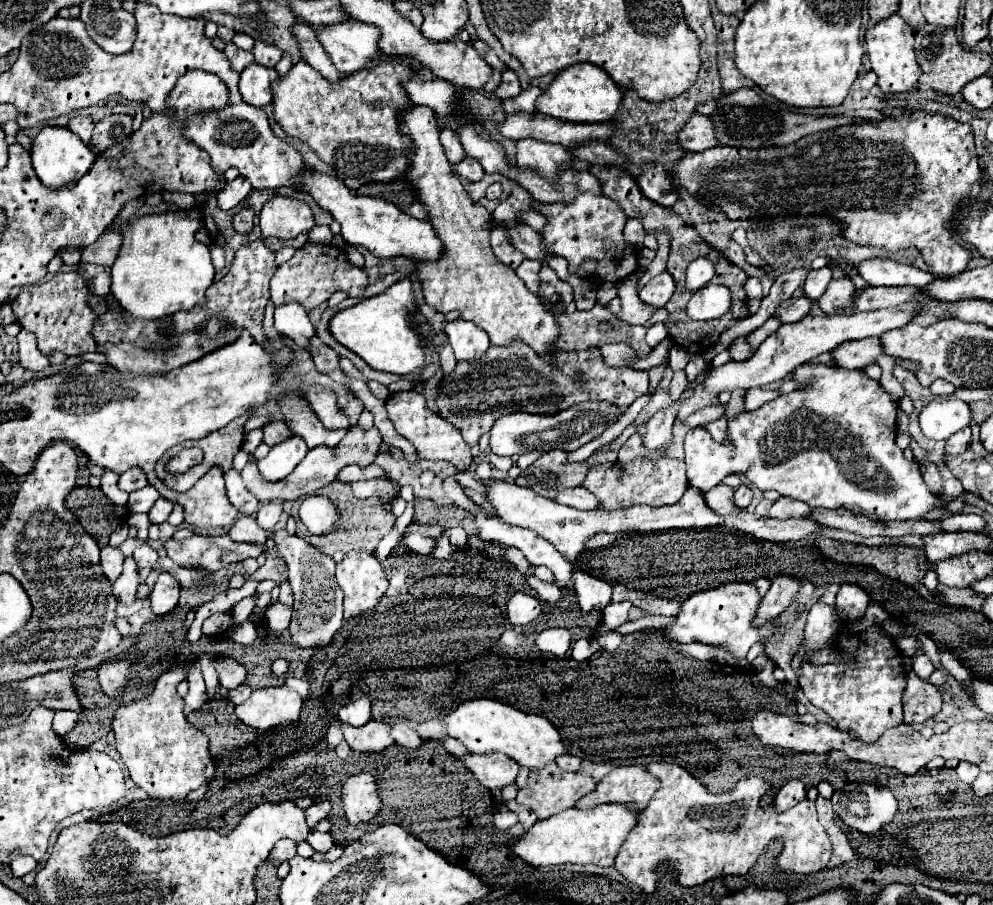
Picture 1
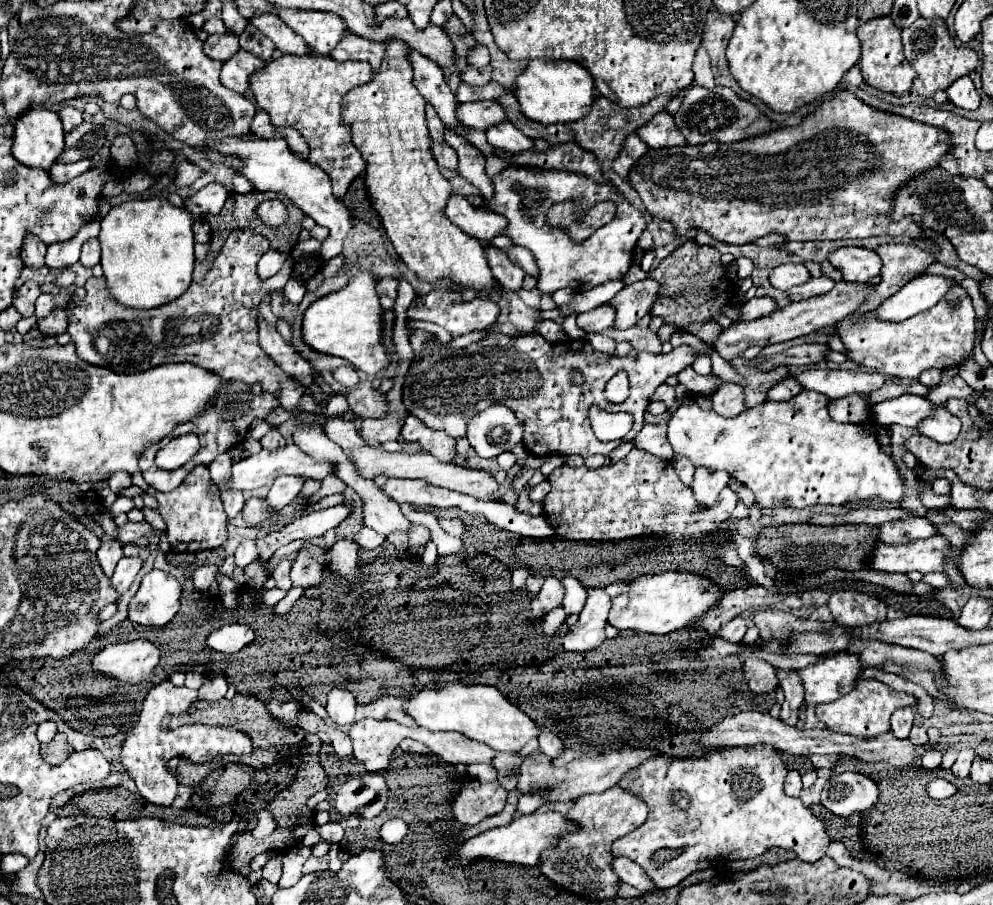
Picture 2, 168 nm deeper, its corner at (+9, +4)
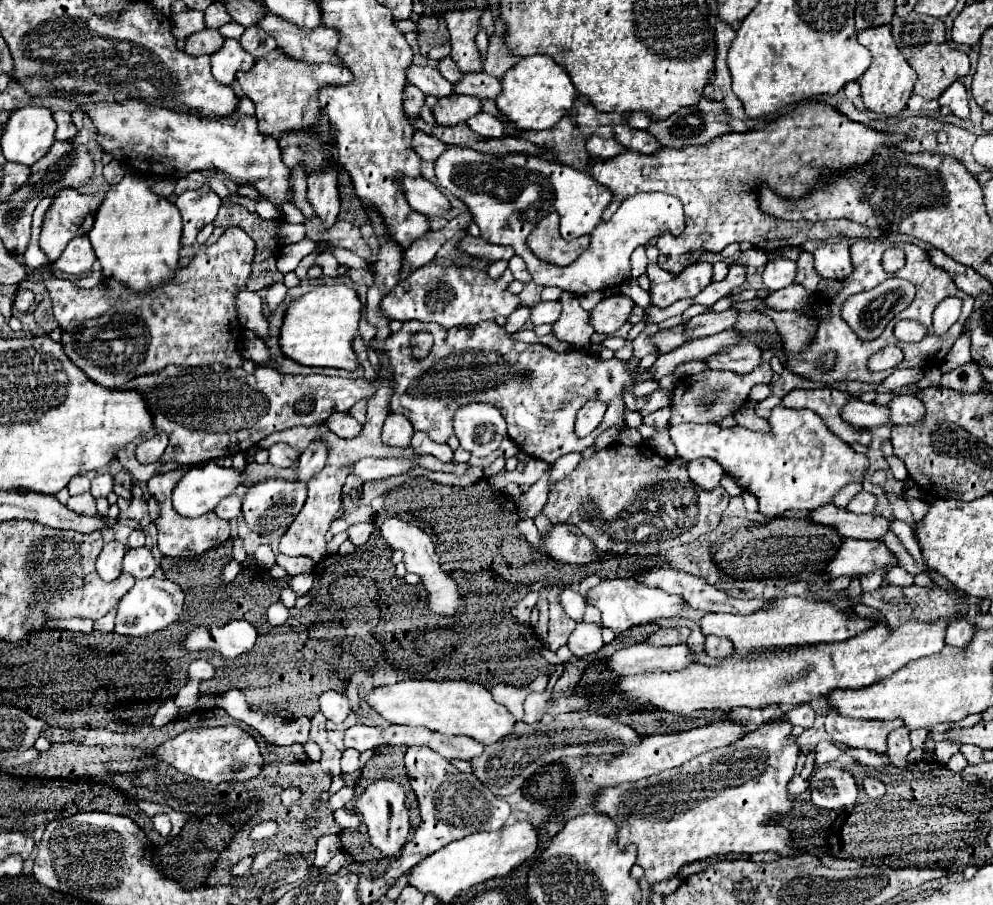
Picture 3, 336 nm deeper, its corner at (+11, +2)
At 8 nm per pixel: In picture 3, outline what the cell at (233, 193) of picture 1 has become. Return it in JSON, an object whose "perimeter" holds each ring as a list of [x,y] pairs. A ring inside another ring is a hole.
{"perimeter":[[[205,186],[205,188],[183,192],[175,204],[177,204],[181,218],[183,218],[181,242],[183,242],[183,246],[191,246],[191,244],[195,244],[199,230],[205,224],[215,220],[219,206],[221,206],[221,198]]]}

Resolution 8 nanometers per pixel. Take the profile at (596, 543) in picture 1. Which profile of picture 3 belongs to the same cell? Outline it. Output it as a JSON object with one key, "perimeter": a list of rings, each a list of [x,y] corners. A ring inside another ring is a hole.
{"perimeter":[[[609,446],[595,454],[583,456],[579,466],[559,482],[551,484],[549,502],[543,506],[543,514],[555,522],[569,522],[577,526],[597,550],[613,552],[621,556],[653,556],[665,554],[667,550],[693,542],[699,536],[717,528],[725,508],[729,504],[729,494],[717,486],[711,492],[703,492],[691,482],[687,470],[675,460],[661,458],[655,450],[647,446]]]}

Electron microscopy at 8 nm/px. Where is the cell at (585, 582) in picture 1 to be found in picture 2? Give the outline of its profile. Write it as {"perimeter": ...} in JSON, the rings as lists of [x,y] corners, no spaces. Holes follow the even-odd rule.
{"perimeter":[[[589,588],[587,594],[587,604],[579,614],[577,624],[563,634],[563,648],[569,652],[595,650],[605,640],[611,598],[601,588]]]}

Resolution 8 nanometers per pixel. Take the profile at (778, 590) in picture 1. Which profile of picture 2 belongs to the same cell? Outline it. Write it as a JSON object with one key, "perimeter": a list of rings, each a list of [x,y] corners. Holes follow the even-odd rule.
{"perimeter":[[[737,616],[733,622],[727,622],[727,624],[719,630],[719,636],[721,636],[721,638],[725,638],[725,640],[735,642],[735,640],[743,640],[745,630],[747,630],[745,620],[743,620],[741,616]]]}

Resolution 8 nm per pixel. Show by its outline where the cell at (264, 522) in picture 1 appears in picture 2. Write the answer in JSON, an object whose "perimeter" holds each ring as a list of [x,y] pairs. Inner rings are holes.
{"perimeter":[[[291,476],[277,478],[275,484],[273,484],[271,490],[269,490],[267,502],[269,502],[273,508],[287,506],[287,504],[301,492],[303,484],[305,484],[305,480],[301,480],[301,478],[291,478]]]}

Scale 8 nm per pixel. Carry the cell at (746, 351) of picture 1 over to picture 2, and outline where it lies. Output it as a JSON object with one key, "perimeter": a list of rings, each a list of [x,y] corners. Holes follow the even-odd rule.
{"perimeter":[[[705,322],[705,324],[691,324],[691,326],[687,326],[685,328],[689,334],[693,334],[693,336],[697,336],[699,340],[703,340],[703,342],[711,342],[711,340],[715,340],[715,336],[719,334],[719,330],[723,330],[717,322]]]}

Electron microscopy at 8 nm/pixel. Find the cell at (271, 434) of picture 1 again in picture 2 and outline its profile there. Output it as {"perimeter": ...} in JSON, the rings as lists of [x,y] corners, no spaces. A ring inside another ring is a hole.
{"perimeter":[[[271,428],[263,438],[261,438],[261,444],[265,450],[279,450],[285,446],[285,438],[281,436],[281,432],[277,428]]]}

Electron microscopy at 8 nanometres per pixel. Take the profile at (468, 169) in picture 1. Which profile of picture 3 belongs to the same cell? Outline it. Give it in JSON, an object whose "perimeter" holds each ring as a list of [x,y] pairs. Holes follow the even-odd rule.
{"perimeter":[[[417,130],[413,136],[413,148],[425,162],[435,162],[441,156],[441,152],[449,150],[449,146],[445,146],[441,140],[437,140],[421,130]]]}

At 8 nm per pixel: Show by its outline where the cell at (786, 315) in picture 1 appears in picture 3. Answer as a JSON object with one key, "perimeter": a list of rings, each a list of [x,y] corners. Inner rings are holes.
{"perimeter":[[[729,308],[725,312],[707,312],[707,314],[693,316],[691,320],[685,322],[687,336],[691,340],[691,338],[703,338],[703,336],[711,336],[711,334],[729,330],[729,328],[733,328],[733,324],[737,324],[737,318],[739,318],[737,308]]]}

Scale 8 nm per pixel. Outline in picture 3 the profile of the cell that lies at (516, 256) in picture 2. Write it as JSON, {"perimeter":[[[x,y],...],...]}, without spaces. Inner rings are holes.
{"perimeter":[[[467,236],[459,242],[459,248],[469,252],[471,256],[477,256],[477,258],[485,258],[489,262],[497,262],[497,260],[509,260],[513,258],[513,248],[511,246],[493,246],[489,242],[485,242],[483,238],[473,238],[473,236]]]}

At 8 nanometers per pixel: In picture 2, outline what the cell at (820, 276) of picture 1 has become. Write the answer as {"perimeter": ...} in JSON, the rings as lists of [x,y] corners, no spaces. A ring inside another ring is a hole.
{"perimeter":[[[785,262],[785,264],[779,264],[769,274],[769,282],[777,290],[789,290],[793,286],[805,284],[807,278],[811,278],[811,274],[809,274],[809,270],[801,262]]]}

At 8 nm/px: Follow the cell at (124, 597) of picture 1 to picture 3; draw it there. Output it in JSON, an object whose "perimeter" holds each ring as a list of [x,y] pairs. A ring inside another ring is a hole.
{"perimeter":[[[147,548],[127,550],[127,554],[123,558],[123,574],[131,574],[137,580],[149,578],[155,568],[157,568],[157,564],[153,560],[151,550],[147,550]]]}

